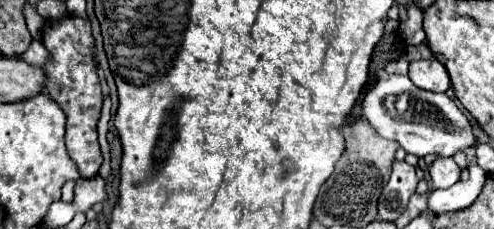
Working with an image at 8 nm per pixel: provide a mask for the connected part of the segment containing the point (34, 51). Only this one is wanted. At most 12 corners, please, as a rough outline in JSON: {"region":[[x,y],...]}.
{"region":[[33,41],[21,61],[35,65],[45,65],[45,53],[41,41]]}

